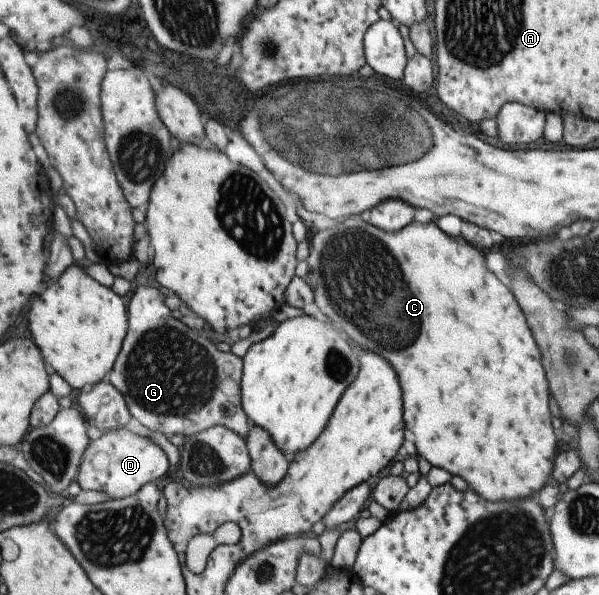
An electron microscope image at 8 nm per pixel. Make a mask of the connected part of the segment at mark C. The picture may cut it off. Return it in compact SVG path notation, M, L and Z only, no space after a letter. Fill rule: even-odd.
M353 216L345 218L331 228L326 228L326 231L320 231L316 237L313 237L307 261L312 273L315 303L320 311L328 315L334 323L338 323L338 326L350 335L352 341L360 343L360 347L382 355L392 363L392 367L396 367L396 373L400 375L400 383L404 387L405 427L414 444L417 457L423 457L431 466L448 469L452 475L460 475L482 499L493 502L520 499L524 498L524 495L536 497L540 487L550 480L549 473L556 449L556 435L550 425L550 411L548 411L548 385L544 371L540 367L538 349L530 337L526 321L518 305L514 303L510 291L486 269L482 253L458 237L448 237L434 223L408 223L404 231L386 233L374 227L372 222L355 219ZM364 295L372 295L372 309L366 305Z

